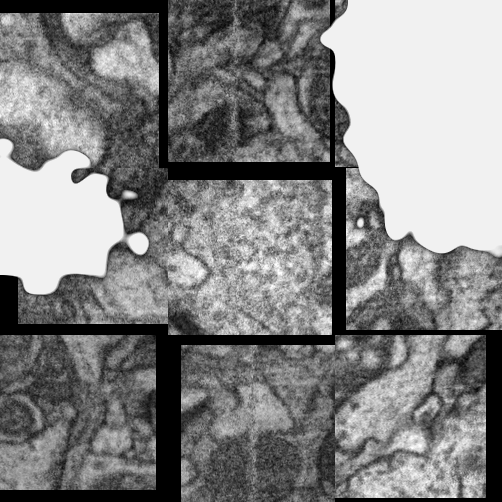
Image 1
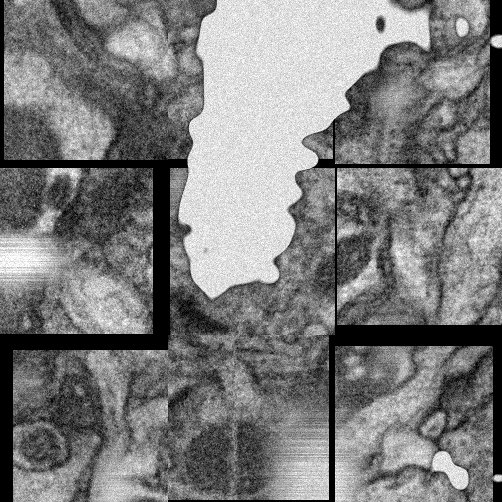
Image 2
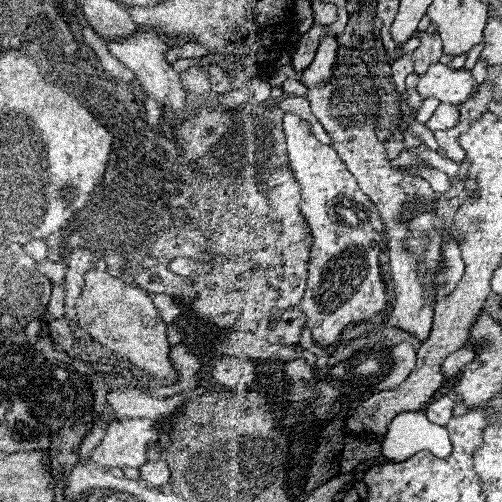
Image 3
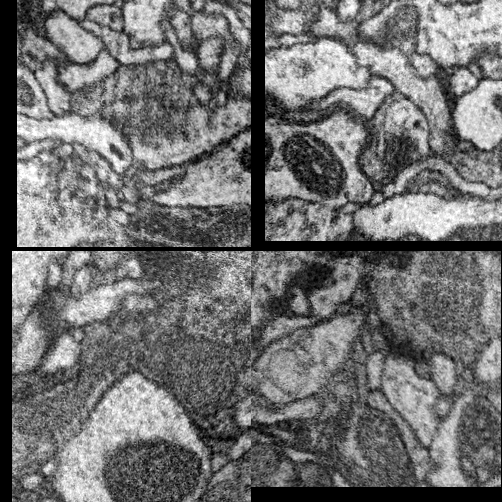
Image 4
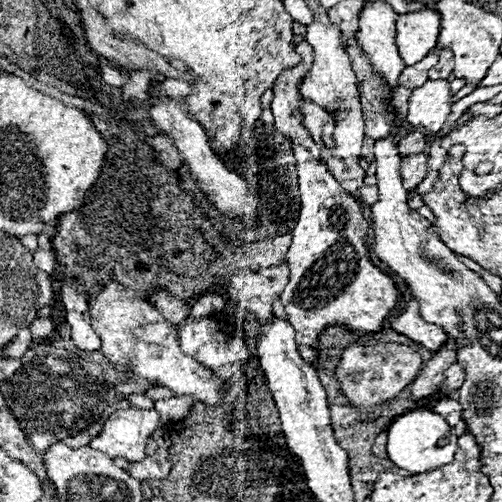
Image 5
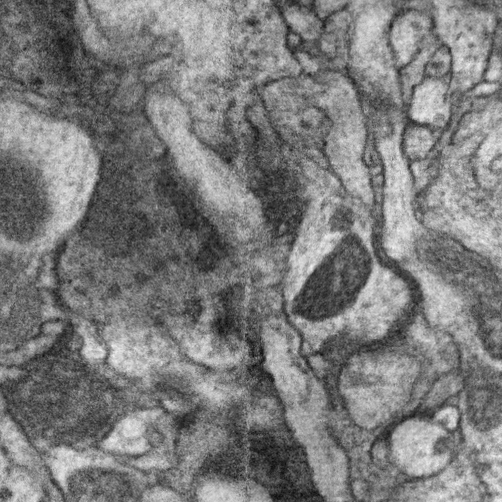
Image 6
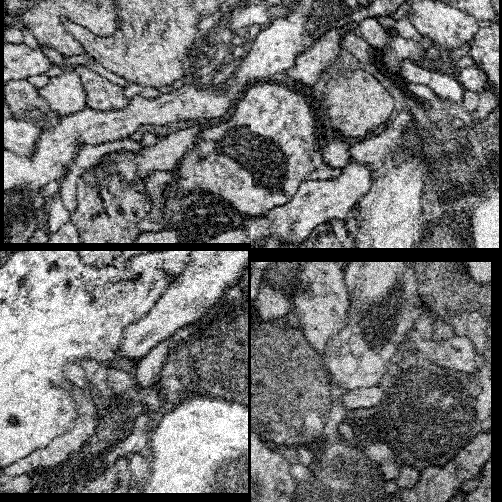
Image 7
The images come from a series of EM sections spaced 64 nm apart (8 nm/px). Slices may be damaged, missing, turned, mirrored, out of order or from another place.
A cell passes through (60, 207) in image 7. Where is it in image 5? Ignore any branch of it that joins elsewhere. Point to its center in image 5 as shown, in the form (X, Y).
(286, 100)

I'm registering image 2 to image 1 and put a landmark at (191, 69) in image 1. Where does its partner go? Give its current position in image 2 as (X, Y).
(194, 66)

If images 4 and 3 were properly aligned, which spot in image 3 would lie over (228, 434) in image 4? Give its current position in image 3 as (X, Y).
(60, 257)

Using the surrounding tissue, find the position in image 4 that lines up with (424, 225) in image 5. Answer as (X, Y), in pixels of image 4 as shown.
(277, 55)

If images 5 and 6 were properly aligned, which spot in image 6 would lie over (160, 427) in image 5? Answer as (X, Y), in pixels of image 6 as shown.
(168, 422)

